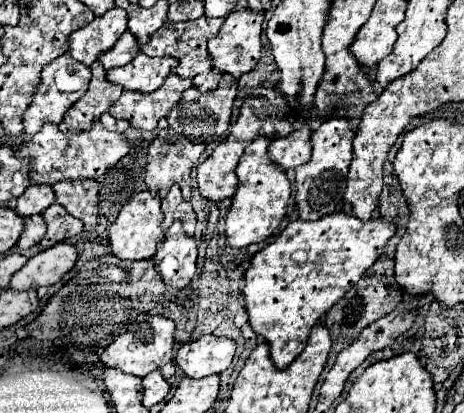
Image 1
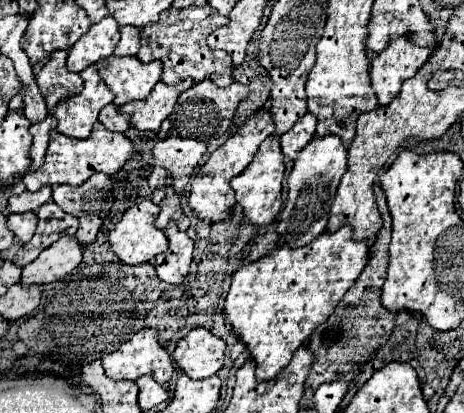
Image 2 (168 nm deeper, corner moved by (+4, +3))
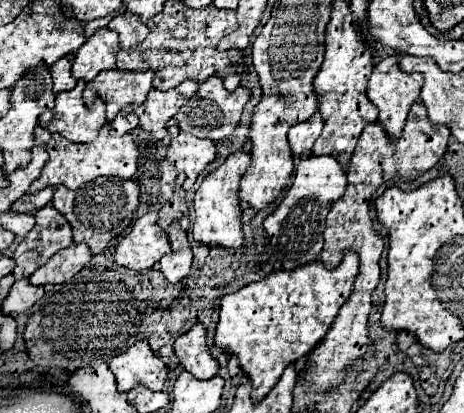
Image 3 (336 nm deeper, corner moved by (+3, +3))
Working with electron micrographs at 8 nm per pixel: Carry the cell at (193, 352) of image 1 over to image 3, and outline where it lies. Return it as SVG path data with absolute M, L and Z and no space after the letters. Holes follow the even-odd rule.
M196 323L188 333L180 335L174 343L178 361L196 379L210 379L218 373L220 365L206 345L206 329Z

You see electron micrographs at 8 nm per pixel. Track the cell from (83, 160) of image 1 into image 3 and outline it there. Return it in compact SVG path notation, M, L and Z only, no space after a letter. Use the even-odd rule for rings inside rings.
M104 125L98 133L98 137L92 143L68 143L64 137L54 133L48 141L48 161L40 173L40 177L30 185L30 193L38 193L44 187L50 185L66 185L70 189L78 189L84 183L100 177L100 175L114 175L114 177L124 177L130 179L136 173L136 163L138 163L138 147L132 139L130 133L120 135L120 137L110 137L108 135L108 125Z

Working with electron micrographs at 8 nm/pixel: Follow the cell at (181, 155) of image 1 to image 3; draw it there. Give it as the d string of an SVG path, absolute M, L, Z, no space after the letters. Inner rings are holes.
M174 131L162 161L162 173L185 173L186 185L192 185L214 157L216 145L210 139L196 139L182 131Z

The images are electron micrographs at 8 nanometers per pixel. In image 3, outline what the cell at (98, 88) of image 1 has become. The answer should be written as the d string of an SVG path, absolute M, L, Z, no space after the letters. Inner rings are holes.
M78 81L72 91L58 93L56 105L40 115L40 125L74 143L94 141L98 129L106 123L106 109L100 97L92 105L84 105L84 87L86 81Z

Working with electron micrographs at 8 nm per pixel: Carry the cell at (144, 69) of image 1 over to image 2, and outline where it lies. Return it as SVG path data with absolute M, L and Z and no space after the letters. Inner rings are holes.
M117 57L97 61L99 77L115 95L115 105L125 105L135 99L145 99L159 81L161 63L139 63L135 57Z

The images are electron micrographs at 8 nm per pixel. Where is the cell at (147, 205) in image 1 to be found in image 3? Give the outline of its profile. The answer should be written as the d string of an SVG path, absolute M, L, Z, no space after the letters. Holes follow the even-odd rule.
M150 211L134 221L132 231L124 235L116 245L114 261L118 265L134 271L144 271L158 263L170 251L168 237L156 221L156 211Z

